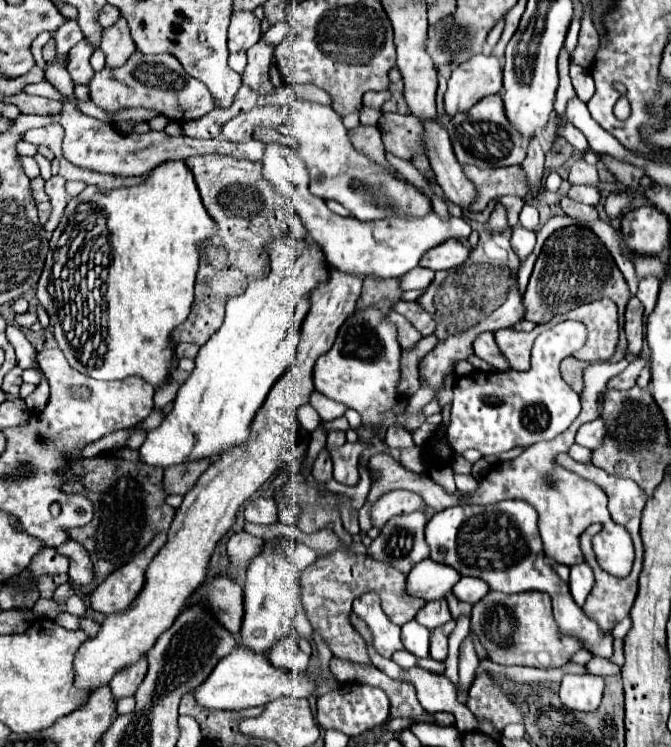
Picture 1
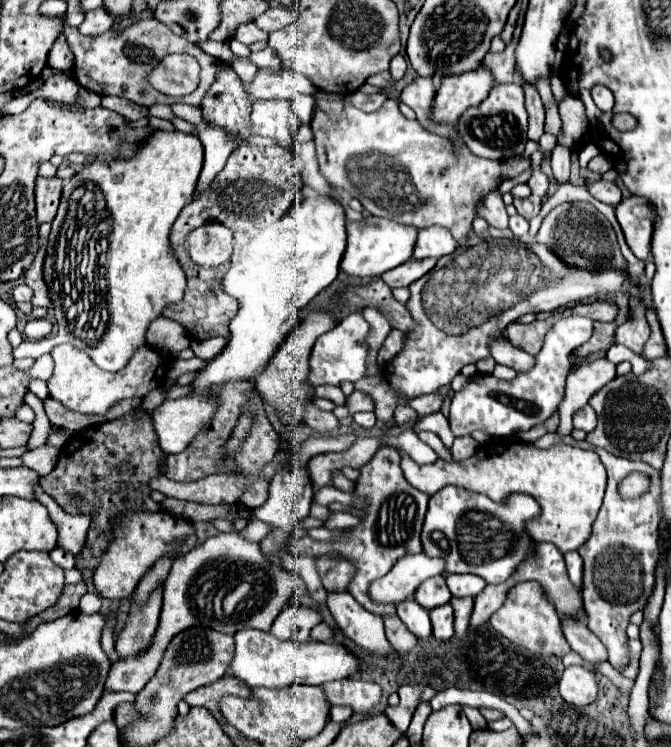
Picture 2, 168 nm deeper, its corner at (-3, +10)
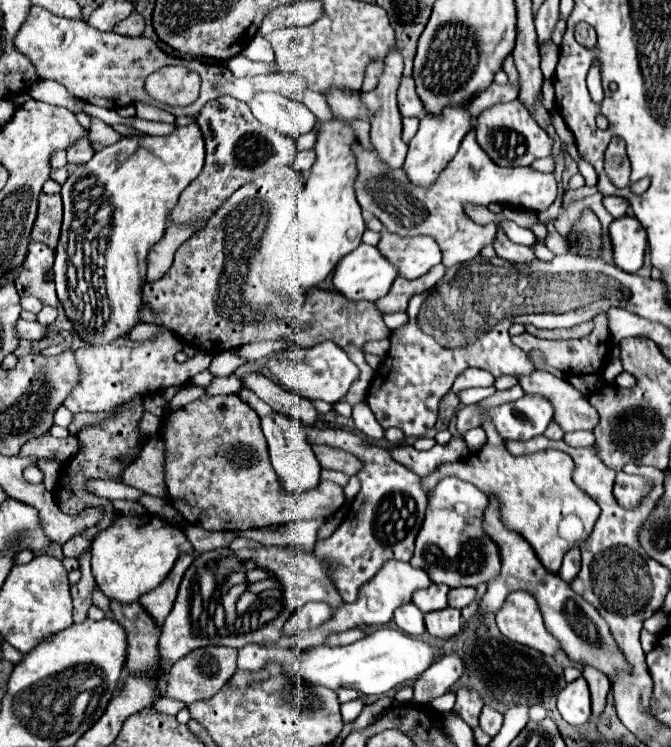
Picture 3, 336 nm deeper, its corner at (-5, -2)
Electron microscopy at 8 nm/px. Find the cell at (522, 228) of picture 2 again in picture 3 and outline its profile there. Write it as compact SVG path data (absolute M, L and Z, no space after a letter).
M504 220L504 222L502 222L502 228L504 228L506 236L508 236L512 242L516 242L516 244L526 244L526 246L530 246L530 244L536 242L536 236L534 236L528 228L518 226L516 222Z

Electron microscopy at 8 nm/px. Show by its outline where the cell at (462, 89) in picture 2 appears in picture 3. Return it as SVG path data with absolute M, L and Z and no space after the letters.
M450 104L438 116L428 112L420 120L420 128L408 144L408 156L404 162L404 170L410 178L410 182L418 184L418 186L430 186L438 178L438 172L444 170L444 166L450 162L450 156L454 156L458 152L462 138L472 130L472 126L474 126L474 118L468 112L466 104Z

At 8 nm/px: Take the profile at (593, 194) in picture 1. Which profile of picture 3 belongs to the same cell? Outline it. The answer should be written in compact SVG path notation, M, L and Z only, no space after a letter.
M604 196L604 208L614 216L614 218L620 218L628 212L628 202L624 198L618 198L618 196Z

